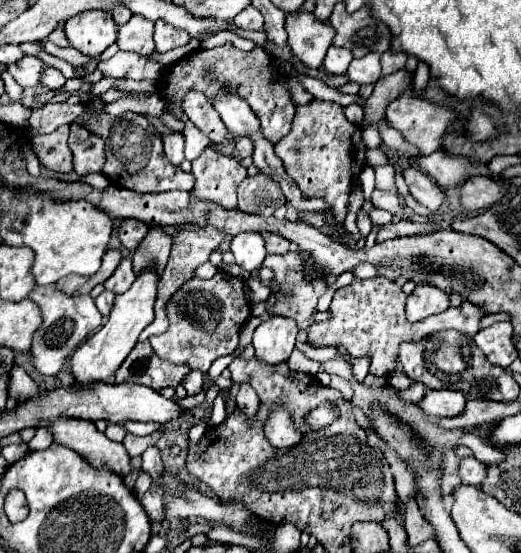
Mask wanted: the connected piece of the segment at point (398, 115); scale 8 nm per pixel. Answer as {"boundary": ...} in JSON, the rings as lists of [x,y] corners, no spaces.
{"boundary":[[[403,94],[403,98],[393,100],[391,106],[387,108],[387,120],[391,122],[393,128],[397,128],[405,136],[407,142],[411,142],[413,146],[417,146],[421,150],[421,154],[427,156],[431,152],[443,150],[447,128],[451,128],[453,122],[457,120],[457,112],[453,108],[447,108],[447,106],[439,106],[435,102],[429,102],[425,98]]]}

